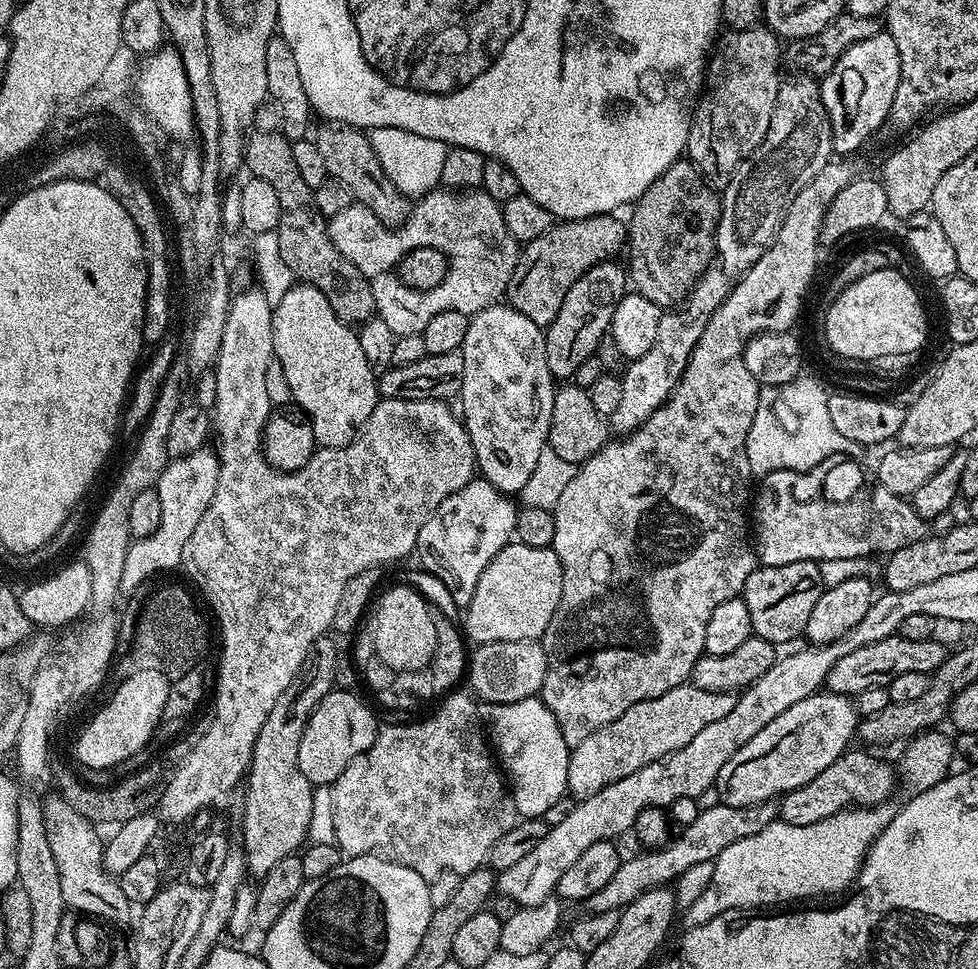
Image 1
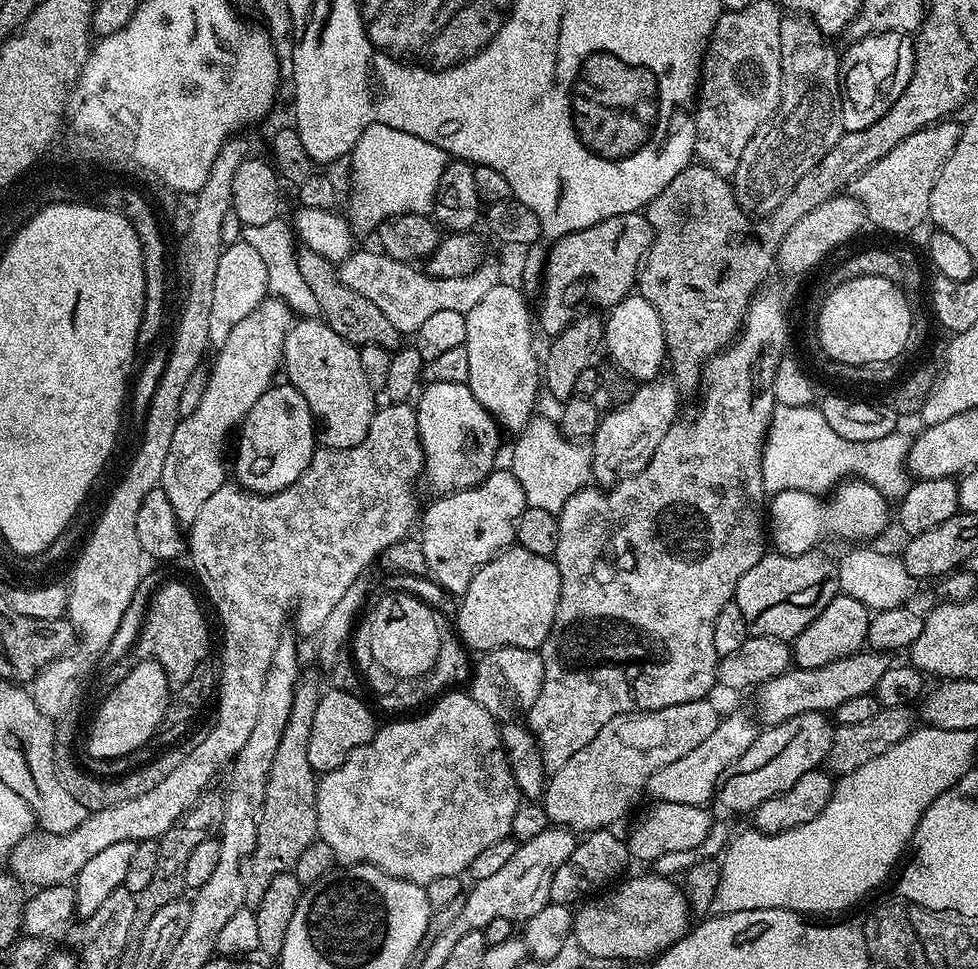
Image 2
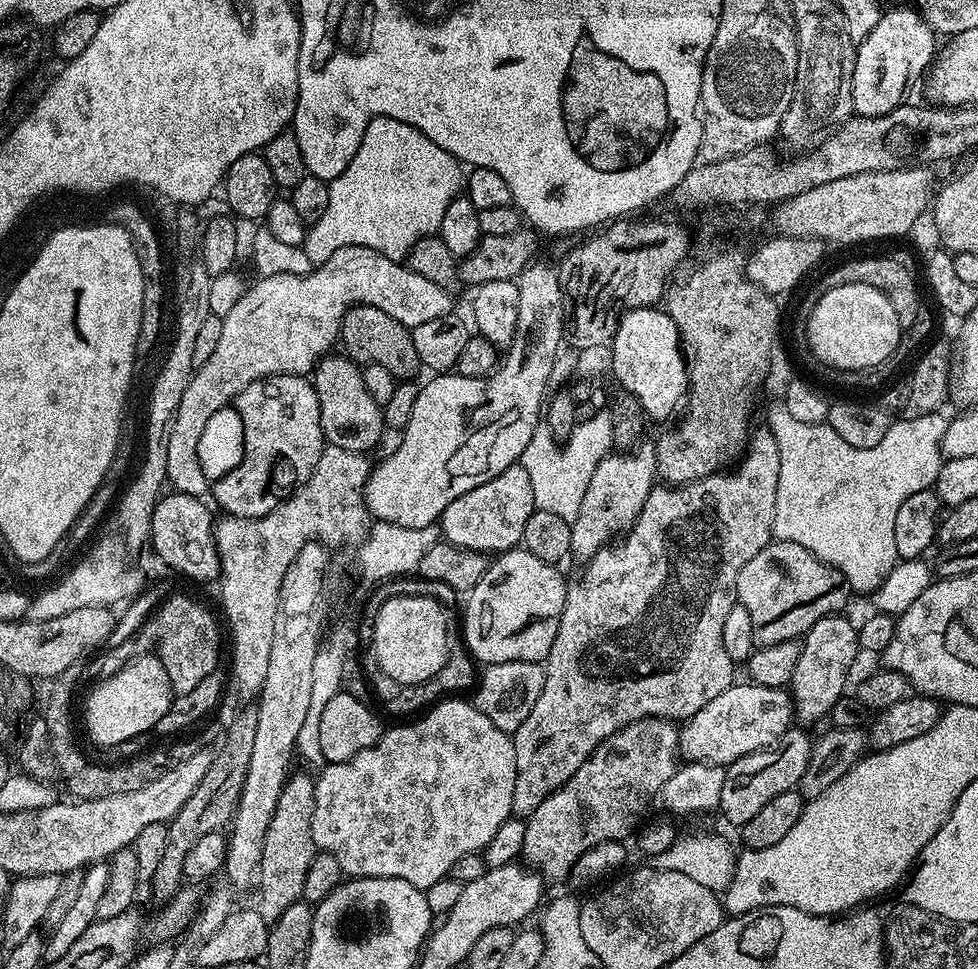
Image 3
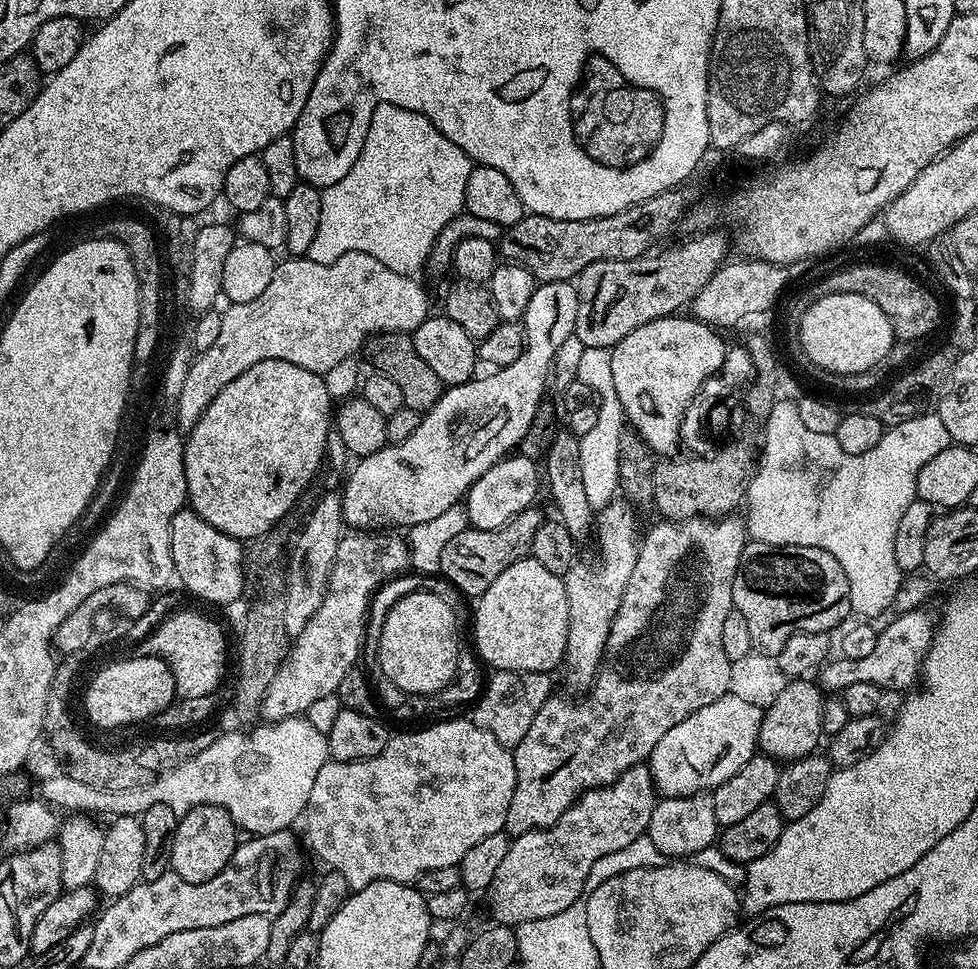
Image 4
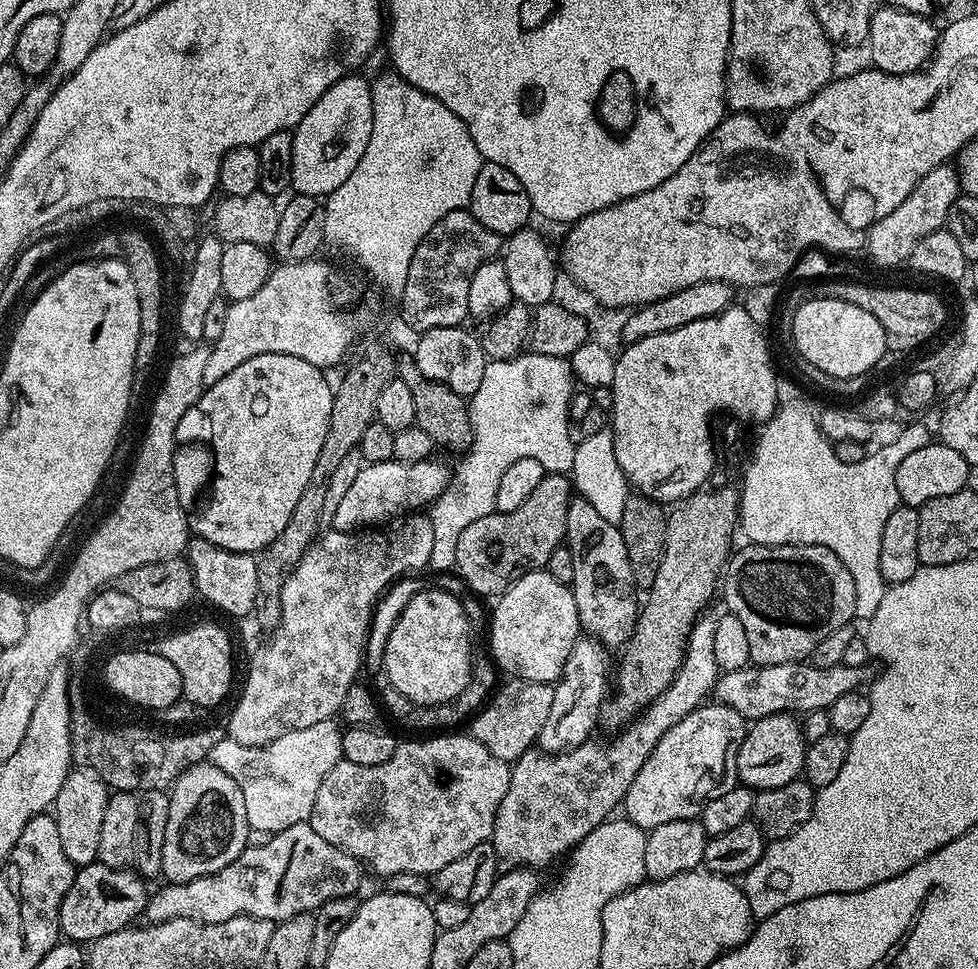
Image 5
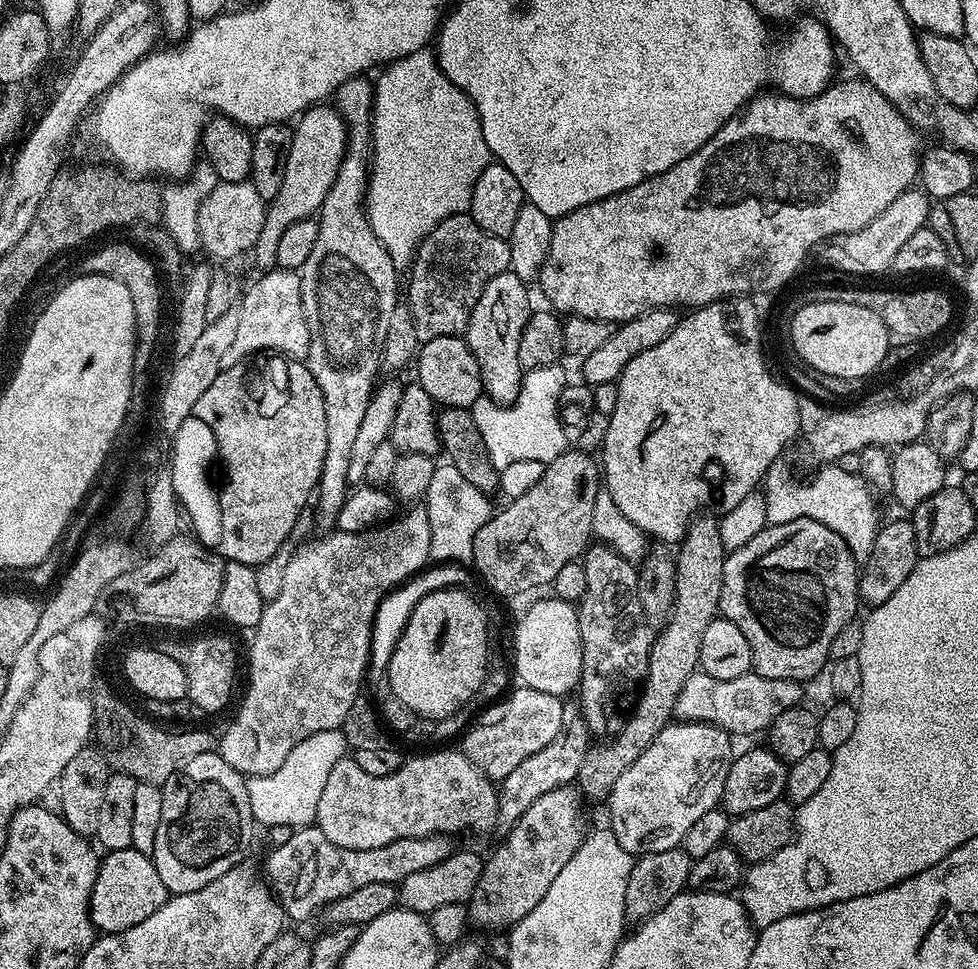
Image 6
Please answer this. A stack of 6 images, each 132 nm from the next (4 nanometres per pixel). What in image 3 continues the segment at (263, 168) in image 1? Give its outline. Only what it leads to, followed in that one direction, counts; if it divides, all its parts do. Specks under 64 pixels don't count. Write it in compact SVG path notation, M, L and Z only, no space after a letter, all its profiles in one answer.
M354 305L342 318L339 343L344 344L342 352L349 360L355 360L361 366L366 364L386 366L386 370L390 370L390 374L394 374L400 382L411 381L412 375L422 368L418 350L414 350L412 329L398 322L398 318L390 318L390 314L378 310L378 306Z

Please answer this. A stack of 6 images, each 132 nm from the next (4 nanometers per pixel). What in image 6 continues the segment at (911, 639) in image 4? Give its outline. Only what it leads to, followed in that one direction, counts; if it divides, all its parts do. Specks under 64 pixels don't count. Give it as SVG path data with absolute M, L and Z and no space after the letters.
M697 670L686 678L678 694L674 716L677 721L689 724L716 724L733 737L748 736L751 732L763 733L786 710L797 707L804 696L799 683L782 678L759 676L755 670L742 678L710 678L710 674Z

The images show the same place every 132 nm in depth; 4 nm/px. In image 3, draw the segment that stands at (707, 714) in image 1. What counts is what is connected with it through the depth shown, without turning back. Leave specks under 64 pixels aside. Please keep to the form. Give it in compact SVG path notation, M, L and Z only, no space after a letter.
M654 718L649 720L635 720L630 726L618 730L610 738L602 741L574 770L574 774L558 790L554 790L524 820L526 826L526 842L524 843L523 859L533 869L539 871L545 881L567 881L570 870L586 850L598 846L602 842L618 840L627 841L632 827L644 816L644 811L660 795L666 782L676 773L678 767L678 753L680 750L680 728L673 721Z

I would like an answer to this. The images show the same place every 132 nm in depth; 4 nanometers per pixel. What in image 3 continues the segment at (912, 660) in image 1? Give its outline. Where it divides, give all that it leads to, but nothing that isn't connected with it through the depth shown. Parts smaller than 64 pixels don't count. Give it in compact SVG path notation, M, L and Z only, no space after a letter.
M733 682L726 690L722 690L722 694L718 694L718 698L706 702L706 706L702 706L702 710L698 710L698 714L683 721L680 728L679 755L685 761L727 766L746 754L756 752L759 748L770 748L784 739L784 733L789 731L794 722L791 695L782 688L767 688L751 682L743 683Z

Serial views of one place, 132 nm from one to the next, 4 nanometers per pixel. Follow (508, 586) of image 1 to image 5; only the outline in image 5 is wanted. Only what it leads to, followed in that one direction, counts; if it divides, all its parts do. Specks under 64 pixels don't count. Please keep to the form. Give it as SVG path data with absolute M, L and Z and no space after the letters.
M533 570L501 592L495 604L490 649L495 663L503 671L505 668L512 672L508 674L513 677L555 685L566 666L566 658L570 658L570 650L574 650L582 636L571 587L558 582L547 570Z

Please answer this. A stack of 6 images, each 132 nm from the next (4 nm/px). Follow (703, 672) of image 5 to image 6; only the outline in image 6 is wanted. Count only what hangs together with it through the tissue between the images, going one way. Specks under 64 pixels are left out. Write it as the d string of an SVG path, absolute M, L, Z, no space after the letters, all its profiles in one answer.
M565 786L550 790L550 794L542 794L542 798L538 798L538 802L530 805L530 810L526 810L518 822L508 832L503 833L500 845L493 850L492 853L487 853L484 861L484 869L482 870L482 878L478 878L478 886L474 886L474 894L466 901L468 906L468 919L473 925L476 924L480 928L504 928L503 930L511 929L513 924L518 923L522 918L526 918L526 914L530 914L530 910L534 910L534 906L538 906L538 902L542 902L542 898L546 898L546 890L550 890L550 882L554 882L554 878L558 878L558 873L562 871L562 866L566 866L566 862L570 862L572 855L578 850L578 846L584 841L586 835L586 827L584 828L584 804L586 805L585 797L582 795L579 788L575 786Z

